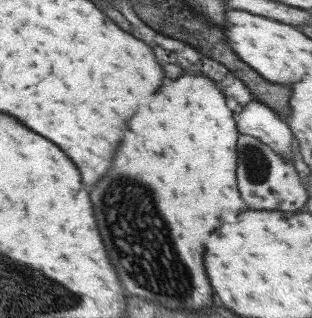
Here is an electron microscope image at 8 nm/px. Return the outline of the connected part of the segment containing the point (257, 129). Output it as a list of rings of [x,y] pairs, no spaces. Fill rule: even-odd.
[[[249,101],[233,117],[233,121],[235,121],[235,129],[239,131],[239,135],[255,137],[257,141],[271,147],[275,153],[279,153],[283,159],[287,159],[293,165],[291,145],[295,137],[287,129],[287,123],[279,119],[279,115],[273,109],[257,101]]]

